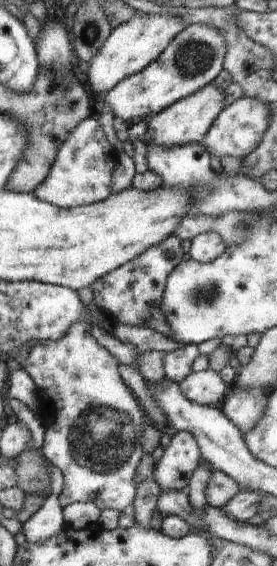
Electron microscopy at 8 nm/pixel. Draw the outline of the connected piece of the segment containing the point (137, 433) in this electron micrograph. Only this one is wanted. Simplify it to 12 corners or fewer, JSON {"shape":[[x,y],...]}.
{"shape":[[76,320],[34,346],[60,505],[130,512],[147,414]]}

